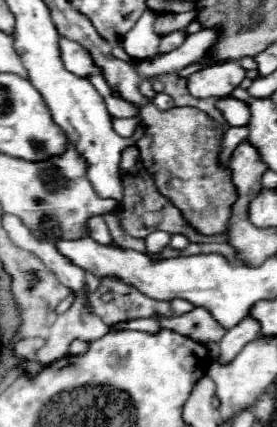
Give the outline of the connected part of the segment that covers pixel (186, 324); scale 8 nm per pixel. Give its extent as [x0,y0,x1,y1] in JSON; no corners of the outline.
[154,307,226,343]

